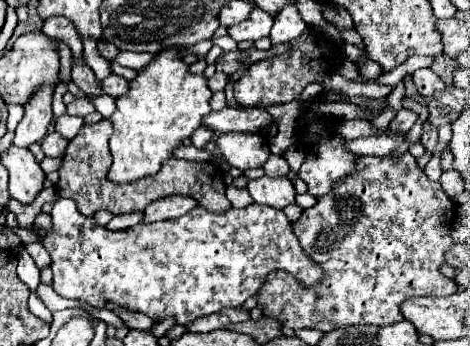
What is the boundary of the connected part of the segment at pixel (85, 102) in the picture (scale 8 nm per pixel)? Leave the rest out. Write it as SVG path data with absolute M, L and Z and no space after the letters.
M88 96L76 98L72 104L66 106L66 112L72 114L72 116L88 116L88 114L94 112L94 104L92 104L92 100Z

